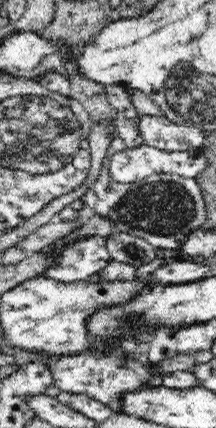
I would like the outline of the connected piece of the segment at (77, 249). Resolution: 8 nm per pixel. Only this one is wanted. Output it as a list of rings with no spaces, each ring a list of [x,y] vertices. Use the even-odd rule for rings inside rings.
[[[95,236],[75,242],[62,251],[62,262],[45,274],[63,281],[90,278],[114,260],[108,250],[108,241],[109,237]]]

